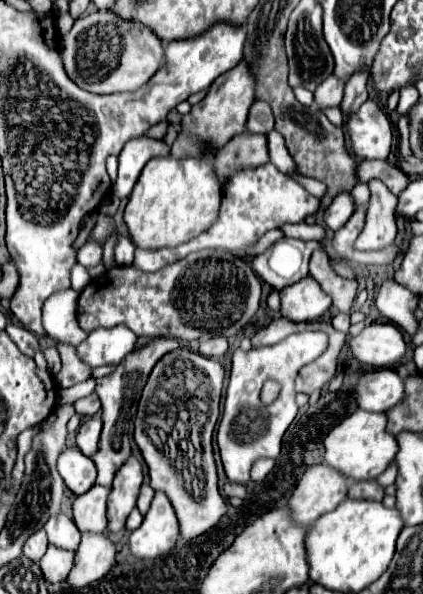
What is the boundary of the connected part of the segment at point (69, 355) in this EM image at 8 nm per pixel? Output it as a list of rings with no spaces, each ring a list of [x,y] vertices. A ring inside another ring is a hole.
[[[58,343],[60,357],[62,357],[62,369],[56,375],[56,381],[60,387],[72,387],[76,383],[82,383],[90,377],[90,369],[82,365],[82,361],[76,355],[76,349],[72,345]]]

